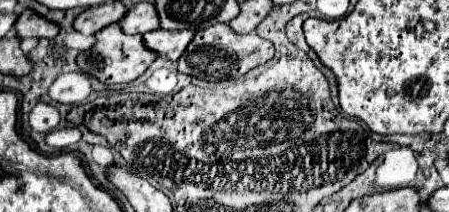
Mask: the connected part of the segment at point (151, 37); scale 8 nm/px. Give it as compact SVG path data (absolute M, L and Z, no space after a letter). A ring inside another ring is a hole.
M154 29L150 33L144 33L144 41L150 49L158 51L158 55L166 55L170 59L180 59L192 37L196 35L194 29L184 31L166 31L166 29Z

